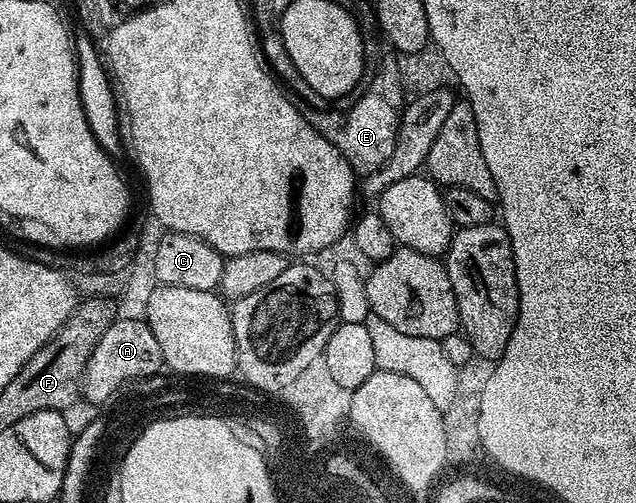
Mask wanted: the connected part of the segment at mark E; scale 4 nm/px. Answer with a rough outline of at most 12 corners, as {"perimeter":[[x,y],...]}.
{"perimeter":[[383,57],[360,101],[316,109],[286,101],[353,172],[368,176],[393,154],[399,58]]}

